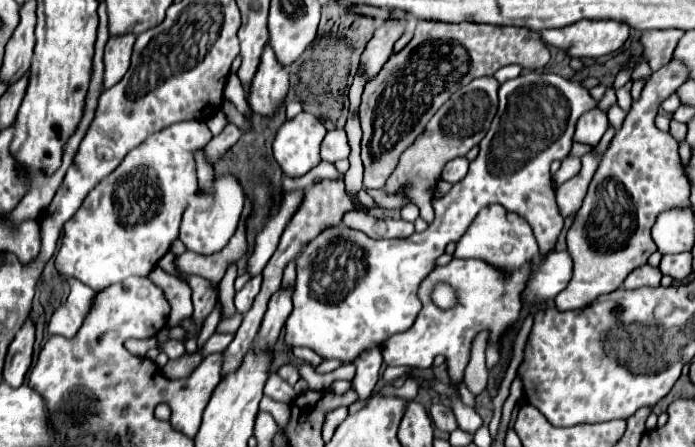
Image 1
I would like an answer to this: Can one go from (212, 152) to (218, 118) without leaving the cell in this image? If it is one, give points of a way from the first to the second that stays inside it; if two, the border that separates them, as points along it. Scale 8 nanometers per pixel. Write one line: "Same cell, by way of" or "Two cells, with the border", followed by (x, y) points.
Two cells, with the border (214, 137), (219, 135), (219, 133), (221, 133), (221, 131), (223, 131), (223, 129), (225, 129), (225, 127), (229, 123)

